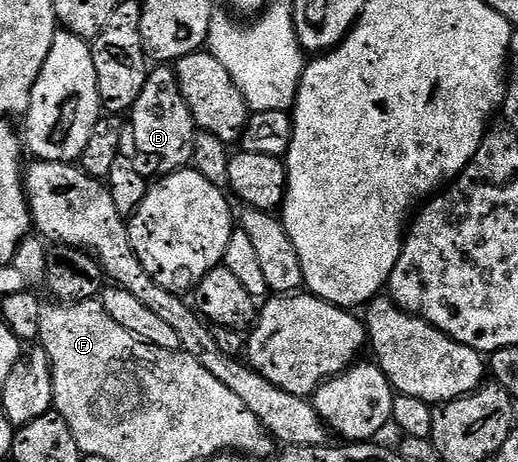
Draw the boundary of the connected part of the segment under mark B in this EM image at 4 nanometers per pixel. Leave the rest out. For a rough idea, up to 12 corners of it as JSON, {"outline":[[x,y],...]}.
{"outline":[[156,64],[126,114],[109,174],[136,213],[154,182],[191,165],[195,120],[174,68]]}

